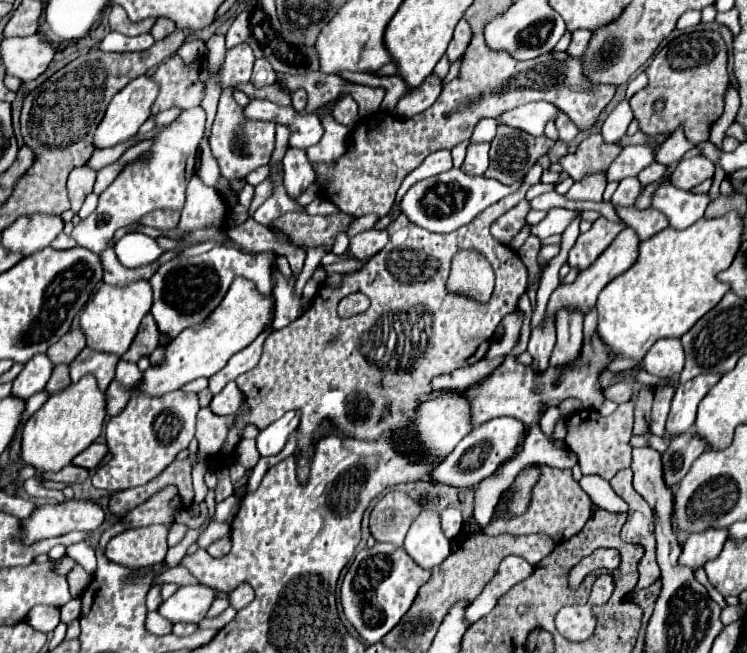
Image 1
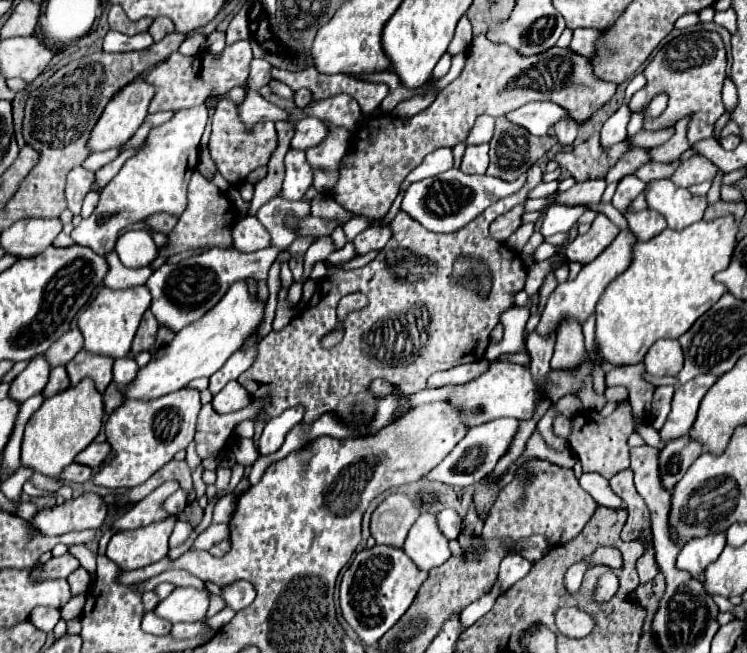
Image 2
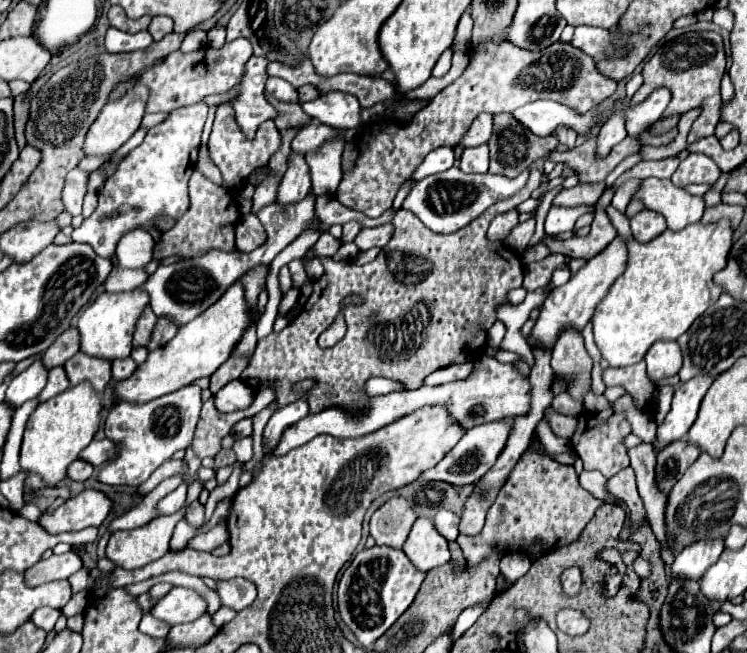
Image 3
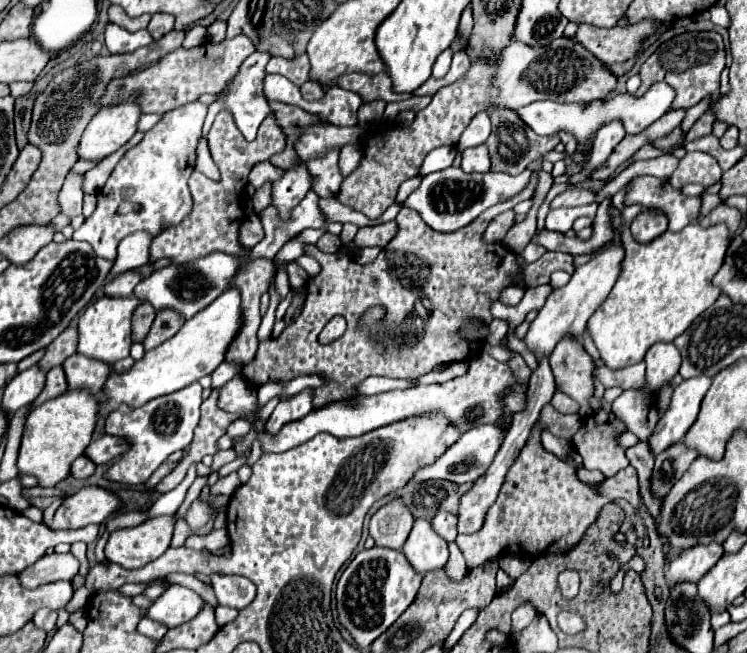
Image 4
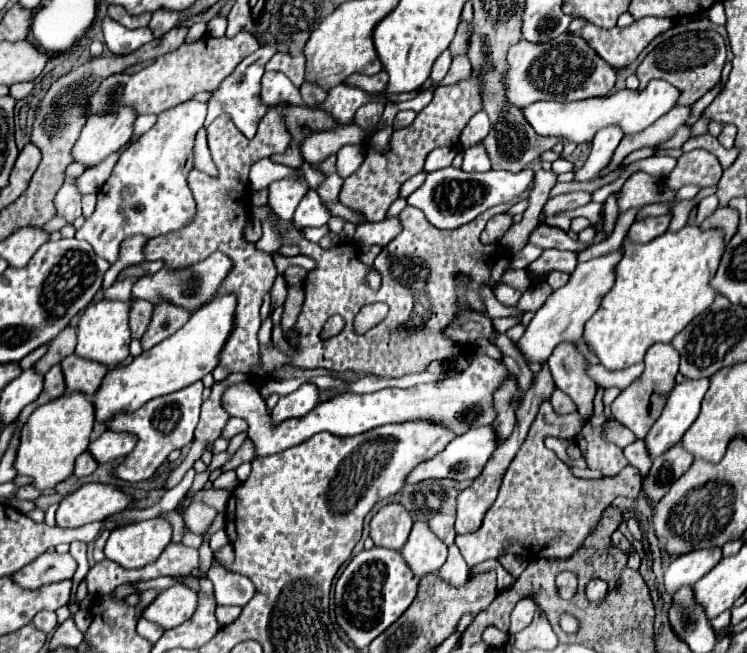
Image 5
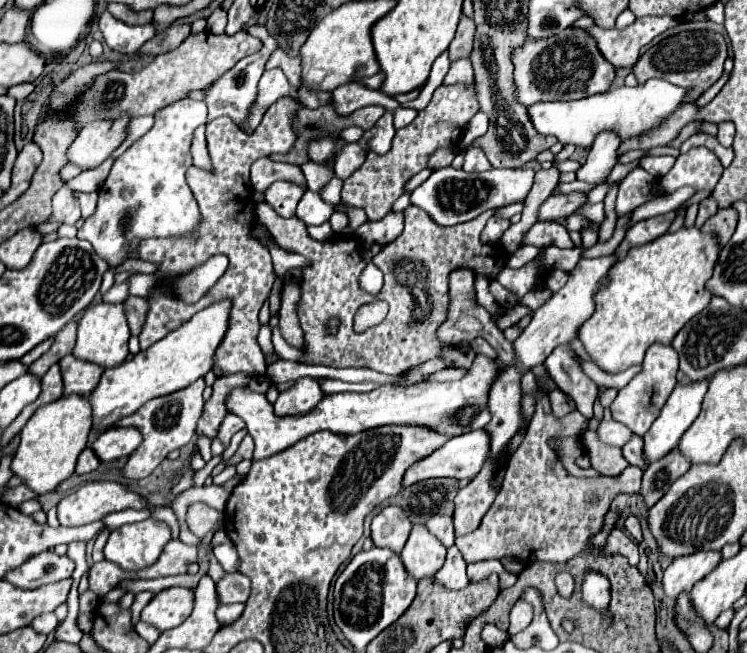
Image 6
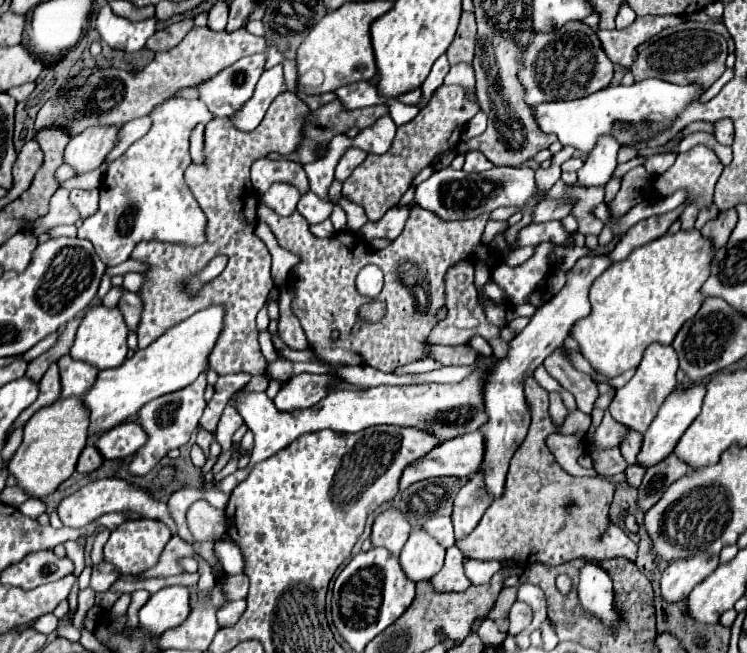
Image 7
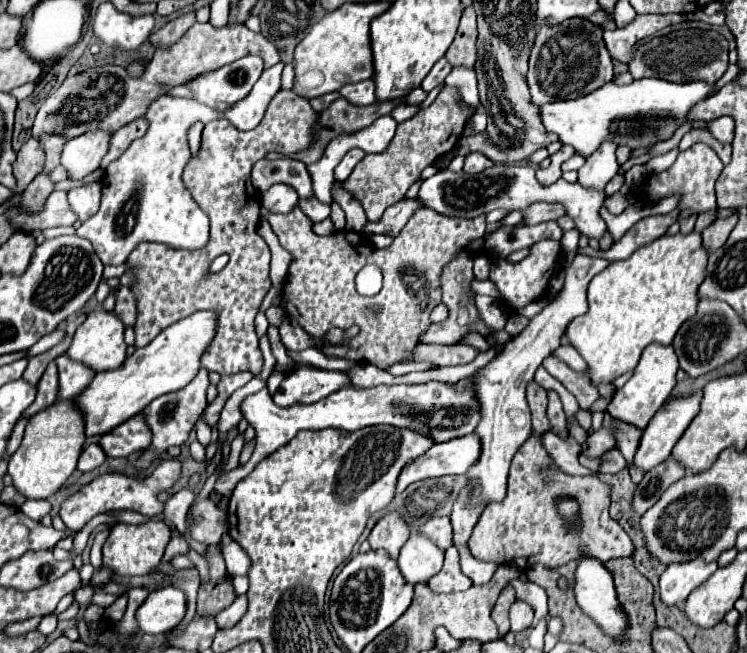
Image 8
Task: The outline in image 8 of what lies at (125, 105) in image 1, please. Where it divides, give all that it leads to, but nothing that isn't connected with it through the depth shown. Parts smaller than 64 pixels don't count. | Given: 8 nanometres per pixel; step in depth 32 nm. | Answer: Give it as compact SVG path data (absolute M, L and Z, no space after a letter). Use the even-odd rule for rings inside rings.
M88 132L88 136L68 140L62 150L62 166L68 172L68 180L80 182L92 174L108 150L108 140L108 132Z

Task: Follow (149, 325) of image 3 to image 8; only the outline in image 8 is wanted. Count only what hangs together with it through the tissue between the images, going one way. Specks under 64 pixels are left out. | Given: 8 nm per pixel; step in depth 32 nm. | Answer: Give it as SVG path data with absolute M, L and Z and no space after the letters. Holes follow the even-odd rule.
M116 286L114 288L114 294L116 294L116 316L120 320L124 320L126 326L132 326L132 320L136 318L136 302L132 300L132 292L128 292L126 286Z

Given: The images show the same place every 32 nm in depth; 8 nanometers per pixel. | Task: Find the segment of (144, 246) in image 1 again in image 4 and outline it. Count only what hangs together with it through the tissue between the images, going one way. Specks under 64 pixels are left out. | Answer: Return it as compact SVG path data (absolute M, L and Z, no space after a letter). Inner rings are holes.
M138 232L136 236L126 236L120 242L118 258L116 258L112 270L106 276L106 284L112 282L112 278L116 274L120 274L120 272L126 272L126 270L132 270L132 268L148 264L148 242L150 240L152 238L144 236L144 232Z

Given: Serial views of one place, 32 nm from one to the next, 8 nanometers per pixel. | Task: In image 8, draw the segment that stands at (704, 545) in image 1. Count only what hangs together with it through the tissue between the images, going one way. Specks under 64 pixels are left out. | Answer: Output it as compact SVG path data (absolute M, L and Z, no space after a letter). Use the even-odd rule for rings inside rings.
M692 560L692 564L670 564L660 576L660 598L666 606L680 606L684 600L702 586L718 570L716 562L704 564Z

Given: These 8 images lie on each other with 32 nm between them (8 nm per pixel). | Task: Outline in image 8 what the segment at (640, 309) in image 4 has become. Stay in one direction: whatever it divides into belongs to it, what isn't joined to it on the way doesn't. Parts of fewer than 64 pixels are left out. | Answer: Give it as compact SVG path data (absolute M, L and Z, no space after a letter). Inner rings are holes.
M676 234L676 236L662 236L642 248L638 248L630 258L620 262L610 262L606 270L596 274L588 286L588 312L584 316L576 316L568 328L566 336L570 344L580 352L586 360L584 374L590 378L594 386L610 384L618 376L636 368L642 350L658 342L670 345L678 332L678 328L696 312L698 304L698 286L704 280L704 264L708 260L708 252L702 246L702 238L692 234Z

